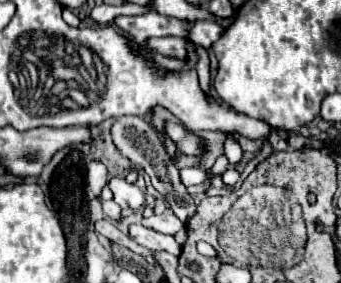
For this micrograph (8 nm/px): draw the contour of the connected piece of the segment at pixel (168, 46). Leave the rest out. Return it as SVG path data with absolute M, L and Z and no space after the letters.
M167 36L167 38L151 38L149 40L149 46L155 48L157 52L161 52L161 54L185 58L185 40L183 38L173 38L173 36Z

